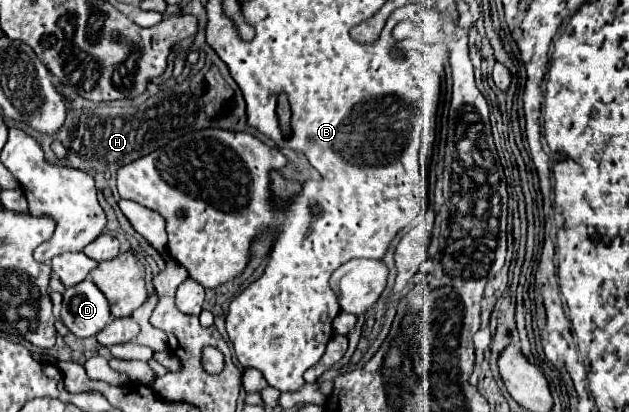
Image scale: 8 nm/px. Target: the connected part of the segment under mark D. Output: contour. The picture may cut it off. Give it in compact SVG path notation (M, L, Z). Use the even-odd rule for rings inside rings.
M86 277L78 285L66 289L62 301L62 321L78 339L100 333L110 319L108 299L92 279Z

